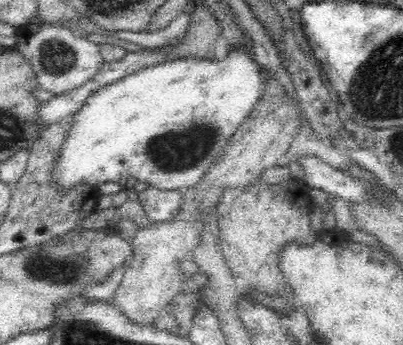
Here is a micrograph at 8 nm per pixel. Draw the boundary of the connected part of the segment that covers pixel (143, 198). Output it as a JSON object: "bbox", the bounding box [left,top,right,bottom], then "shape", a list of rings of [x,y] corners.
{"bbox":[138,186,181,222],"shape":[[[149,186],[148,189],[139,192],[138,200],[152,222],[164,222],[177,215],[181,193],[180,190],[160,190]]]}

